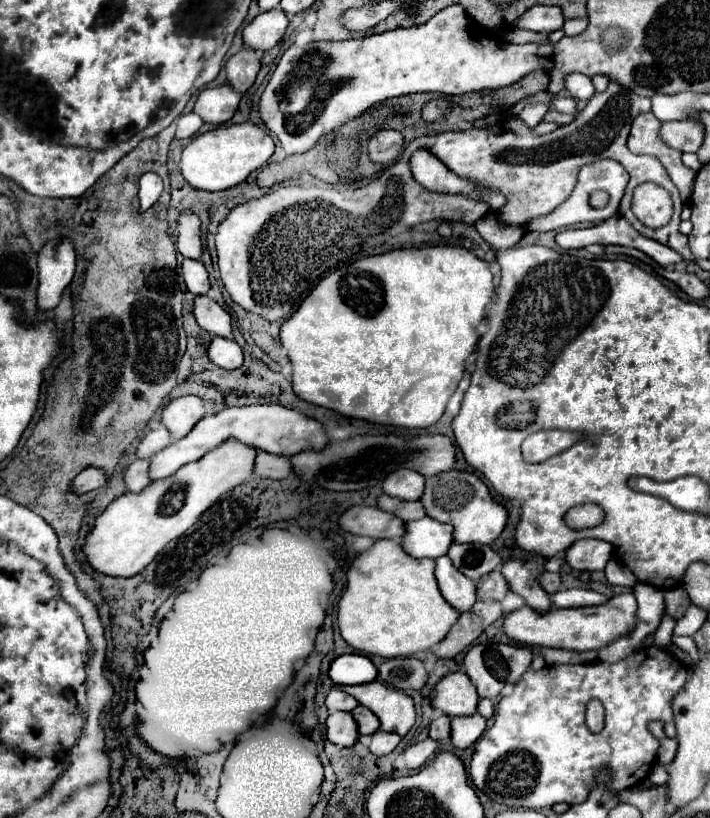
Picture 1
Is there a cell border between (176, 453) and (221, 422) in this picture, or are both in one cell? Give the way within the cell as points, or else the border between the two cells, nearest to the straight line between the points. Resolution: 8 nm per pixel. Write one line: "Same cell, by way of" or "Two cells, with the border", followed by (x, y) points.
Same cell, by way of (197, 440)

